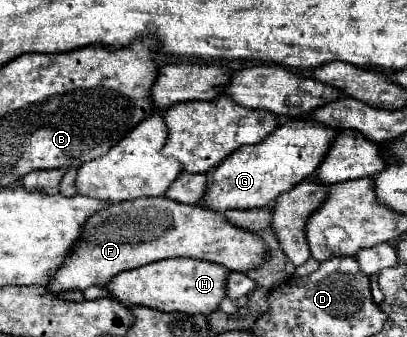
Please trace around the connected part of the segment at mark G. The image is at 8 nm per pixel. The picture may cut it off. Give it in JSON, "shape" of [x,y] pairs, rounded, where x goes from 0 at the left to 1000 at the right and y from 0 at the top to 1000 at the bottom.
{"shape":[[[749,353],[695,365],[661,407],[651,407],[651,418],[631,430],[602,430],[568,454],[543,490],[533,490],[528,519],[518,519],[509,567],[489,608],[533,632],[548,632],[558,620],[622,620],[671,608],[681,579],[720,561],[779,501],[823,395],[828,389],[813,377],[769,359],[759,365]]]}

